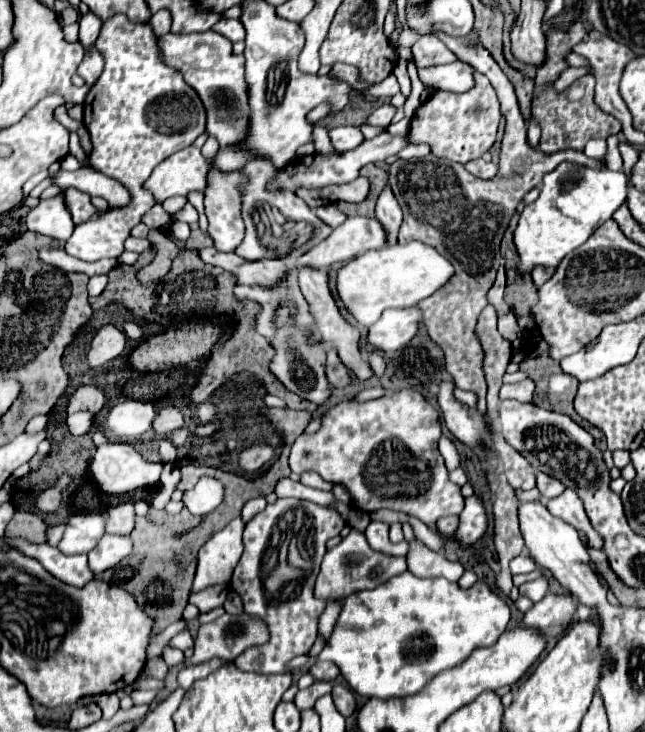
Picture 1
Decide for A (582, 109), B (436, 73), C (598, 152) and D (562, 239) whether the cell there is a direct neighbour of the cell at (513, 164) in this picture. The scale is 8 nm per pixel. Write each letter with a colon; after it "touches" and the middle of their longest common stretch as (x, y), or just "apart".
A: touches (559, 150)
B: touches (467, 63)
C: touches (592, 157)
D: touches (568, 160)

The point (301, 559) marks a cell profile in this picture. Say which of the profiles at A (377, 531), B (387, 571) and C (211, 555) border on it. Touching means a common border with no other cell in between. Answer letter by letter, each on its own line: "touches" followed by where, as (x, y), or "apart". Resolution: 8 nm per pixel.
A: apart
B: touches (316, 579)
C: touches (241, 554)

